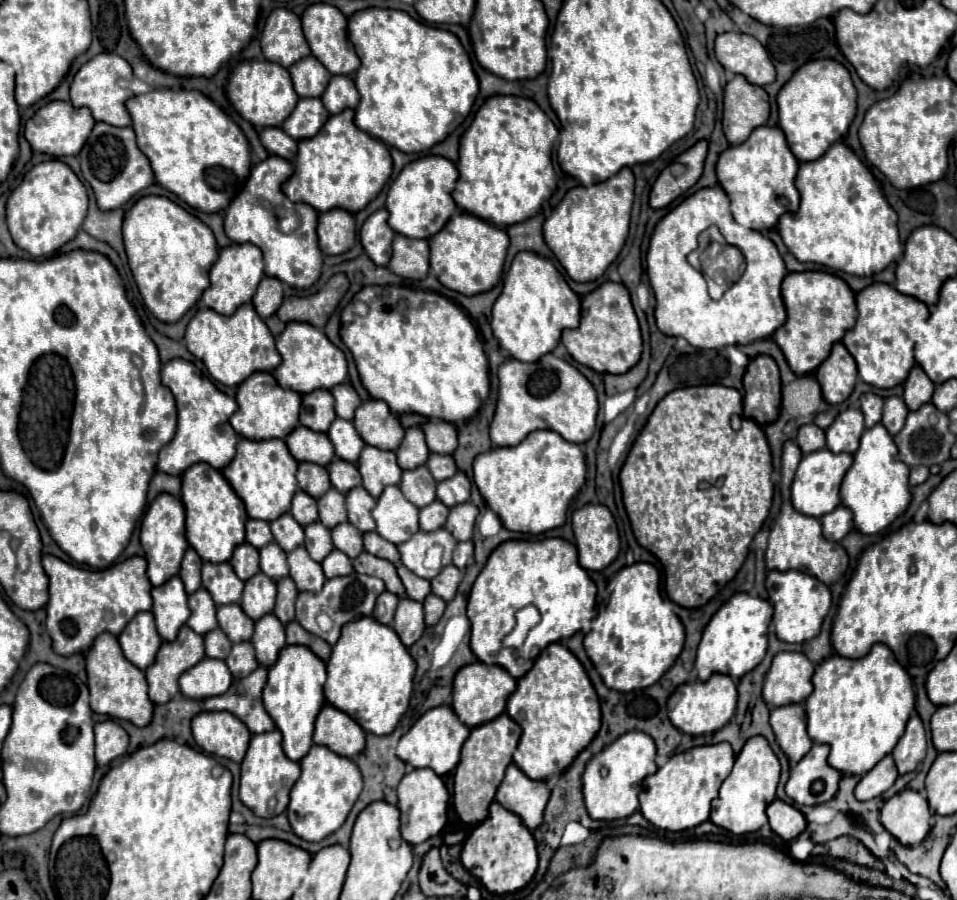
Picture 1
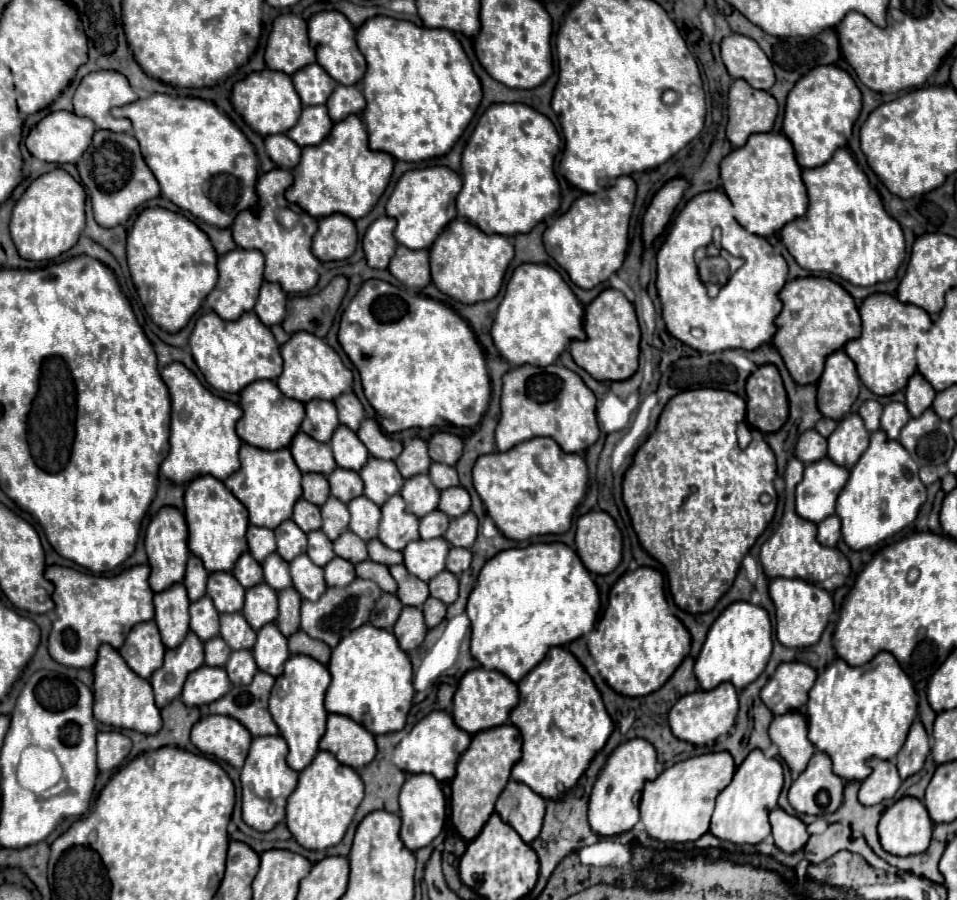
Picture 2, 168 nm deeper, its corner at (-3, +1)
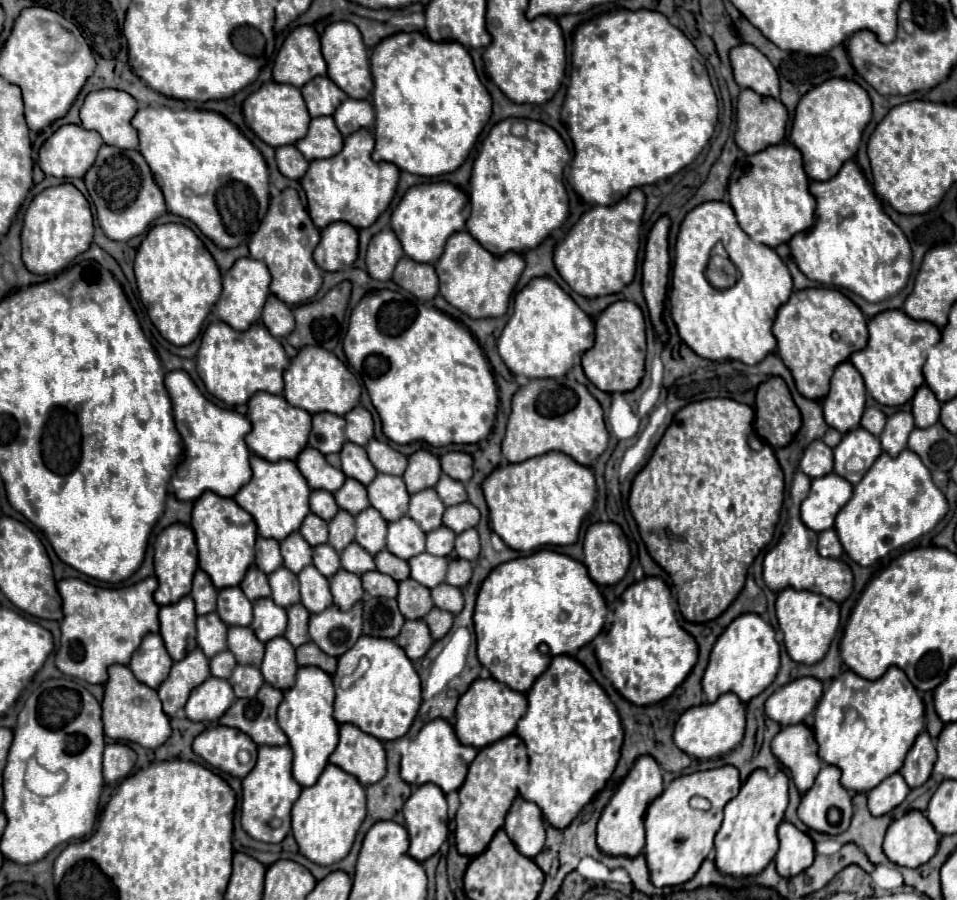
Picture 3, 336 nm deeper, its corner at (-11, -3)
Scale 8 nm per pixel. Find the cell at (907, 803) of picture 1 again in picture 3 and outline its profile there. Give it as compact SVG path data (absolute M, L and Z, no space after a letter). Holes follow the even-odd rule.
M911 811L893 821L887 829L883 851L887 859L901 867L919 867L937 851L939 835L921 811Z

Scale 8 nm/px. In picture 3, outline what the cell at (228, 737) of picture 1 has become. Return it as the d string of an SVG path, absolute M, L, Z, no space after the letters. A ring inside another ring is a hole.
M211 725L201 735L197 735L193 741L193 751L211 767L239 779L243 779L253 769L257 757L257 745L245 733L223 725ZM243 749L251 755L251 761L245 765L237 759L239 751Z

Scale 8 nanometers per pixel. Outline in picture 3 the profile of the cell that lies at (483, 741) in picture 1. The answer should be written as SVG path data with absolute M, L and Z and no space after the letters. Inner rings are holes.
M517 735L503 737L493 745L479 749L475 761L469 765L469 773L465 783L459 789L461 805L455 813L455 843L457 851L467 857L481 855L493 835L503 827L505 815L517 797L519 777L527 771L527 749L525 743Z

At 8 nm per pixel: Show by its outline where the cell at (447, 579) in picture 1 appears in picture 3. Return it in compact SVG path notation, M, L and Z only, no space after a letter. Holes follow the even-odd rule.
M441 583L435 589L431 589L431 597L435 607L445 609L449 613L459 613L463 609L463 595L457 587L451 587L449 583Z

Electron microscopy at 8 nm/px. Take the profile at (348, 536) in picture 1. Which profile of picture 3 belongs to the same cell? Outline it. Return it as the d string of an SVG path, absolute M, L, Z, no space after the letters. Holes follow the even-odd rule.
M351 543L341 553L341 565L343 565L345 571L351 571L355 575L363 575L363 573L375 569L373 555L369 555L367 551L363 551L363 547L359 547L357 543Z

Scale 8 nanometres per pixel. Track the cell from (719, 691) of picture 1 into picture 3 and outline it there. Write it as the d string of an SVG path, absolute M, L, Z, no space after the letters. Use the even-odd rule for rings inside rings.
M735 693L721 695L715 703L705 703L687 709L675 725L675 745L695 759L715 759L733 751L745 733L745 705Z

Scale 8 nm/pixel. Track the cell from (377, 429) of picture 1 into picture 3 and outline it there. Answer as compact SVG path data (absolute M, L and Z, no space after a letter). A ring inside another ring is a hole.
M371 439L371 443L365 449L367 449L367 455L369 455L369 461L373 463L373 467L379 473L397 475L397 477L401 477L405 473L407 457L403 453L397 453L395 449L391 449L387 443Z

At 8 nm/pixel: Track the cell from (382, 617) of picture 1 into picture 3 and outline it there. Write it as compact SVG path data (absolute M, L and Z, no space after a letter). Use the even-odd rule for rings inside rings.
M365 597L363 599L363 635L395 639L405 619L399 613L397 601L387 597Z

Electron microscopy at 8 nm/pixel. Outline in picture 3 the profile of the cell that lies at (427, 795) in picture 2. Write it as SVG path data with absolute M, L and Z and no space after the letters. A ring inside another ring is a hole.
M425 783L417 787L417 791L407 799L403 807L403 815L405 815L405 829L409 833L409 855L421 863L439 851L439 847L445 843L449 833L447 827L449 815L447 815L447 801L443 791L433 783Z

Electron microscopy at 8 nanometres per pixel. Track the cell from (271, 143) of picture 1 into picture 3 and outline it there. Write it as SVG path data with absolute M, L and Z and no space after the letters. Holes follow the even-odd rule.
M285 145L277 149L277 167L287 179L301 179L309 167L309 161L299 153L295 145Z

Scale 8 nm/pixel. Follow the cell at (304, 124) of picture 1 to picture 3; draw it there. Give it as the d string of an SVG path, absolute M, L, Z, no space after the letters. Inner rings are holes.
M319 117L311 119L309 133L295 147L299 147L307 161L327 159L343 149L343 137L335 127L333 117Z

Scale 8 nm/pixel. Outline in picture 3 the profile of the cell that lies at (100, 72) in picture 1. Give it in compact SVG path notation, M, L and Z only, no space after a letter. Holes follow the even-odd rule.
M93 91L87 95L81 107L81 127L95 129L103 137L105 145L119 149L137 149L139 137L129 123L137 107L139 103L135 103L135 99L123 91Z

